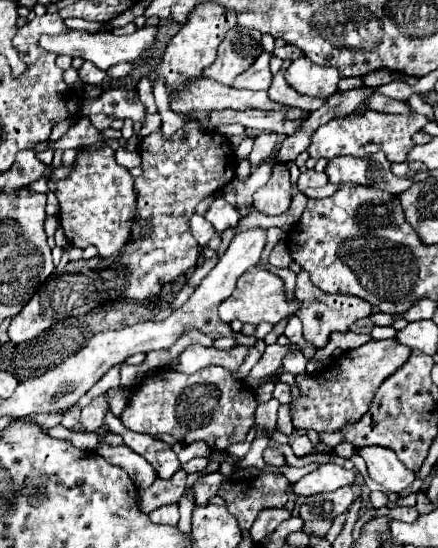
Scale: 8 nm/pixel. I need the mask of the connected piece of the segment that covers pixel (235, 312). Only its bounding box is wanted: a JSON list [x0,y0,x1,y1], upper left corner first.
[217,265,299,325]

